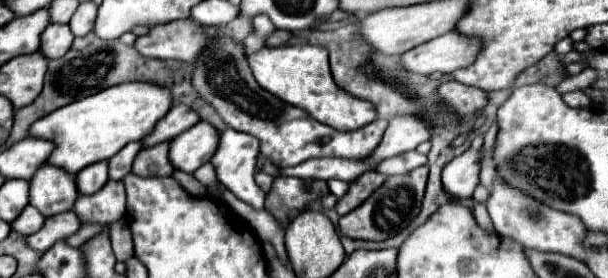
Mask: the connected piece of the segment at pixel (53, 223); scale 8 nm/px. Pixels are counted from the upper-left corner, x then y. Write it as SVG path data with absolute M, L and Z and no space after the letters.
M65 211L65 213L53 215L53 217L49 217L45 221L45 225L37 233L25 237L25 245L29 249L33 249L33 251L41 251L43 253L55 241L71 237L79 229L79 225L81 225L81 221L79 221L79 217L73 211Z

